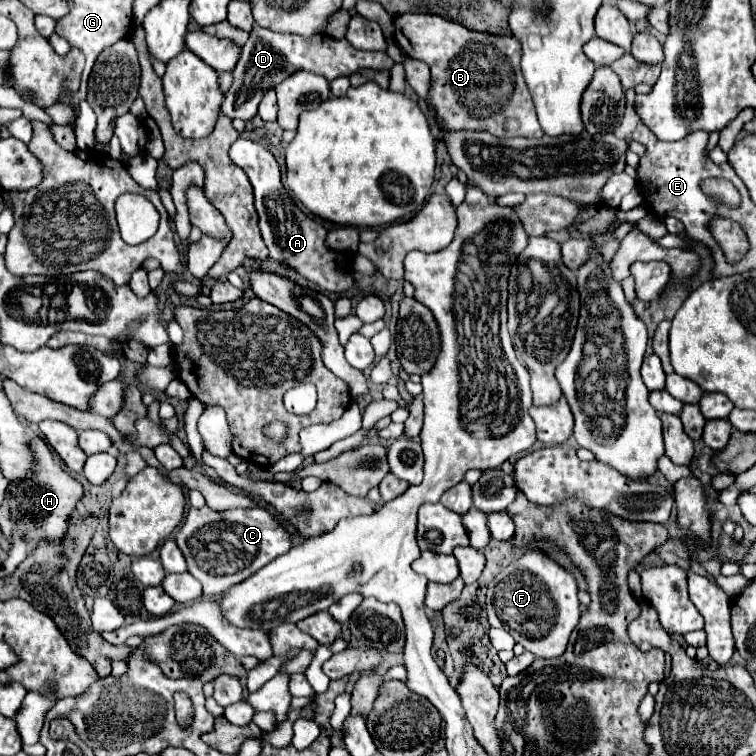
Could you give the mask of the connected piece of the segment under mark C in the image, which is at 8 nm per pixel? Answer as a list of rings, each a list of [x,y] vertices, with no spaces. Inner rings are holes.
[[[190,507],[186,521],[176,533],[176,543],[188,561],[188,571],[202,583],[204,595],[222,595],[232,585],[248,579],[252,573],[274,561],[278,555],[290,551],[292,535],[272,517],[266,509],[228,509],[228,511],[214,511],[210,507],[194,509]]]

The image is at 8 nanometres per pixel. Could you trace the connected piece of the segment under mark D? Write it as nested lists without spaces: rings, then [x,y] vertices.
[[[256,25],[250,31],[250,39],[242,47],[240,61],[238,61],[236,69],[232,71],[234,83],[226,93],[222,111],[230,119],[250,121],[258,111],[258,103],[260,103],[262,95],[270,87],[280,85],[280,81],[284,81],[296,69],[306,69],[306,71],[318,73],[318,75],[326,77],[328,81],[332,81],[336,77],[350,77],[352,73],[366,69],[366,67],[390,69],[392,65],[394,65],[394,61],[386,53],[356,49],[346,39],[334,39],[330,35],[324,35],[324,33],[318,33],[314,37],[286,35],[286,33],[276,33],[276,31],[262,29]]]

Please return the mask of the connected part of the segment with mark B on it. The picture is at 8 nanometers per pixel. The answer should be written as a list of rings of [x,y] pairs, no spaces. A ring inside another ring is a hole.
[[[402,13],[394,19],[394,27],[396,27],[394,39],[404,49],[404,53],[408,57],[424,61],[430,67],[432,87],[428,95],[428,107],[432,115],[440,115],[444,119],[444,127],[448,131],[472,129],[472,131],[488,131],[498,137],[536,137],[536,139],[544,135],[536,119],[536,107],[532,105],[532,97],[520,71],[522,47],[512,33],[494,35],[494,33],[470,31],[456,21],[424,13]]]

